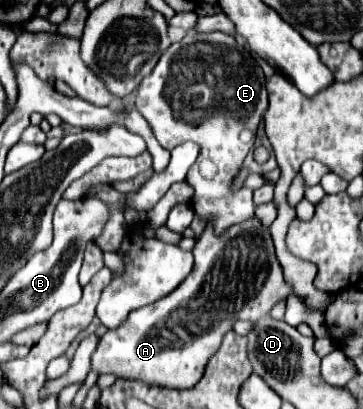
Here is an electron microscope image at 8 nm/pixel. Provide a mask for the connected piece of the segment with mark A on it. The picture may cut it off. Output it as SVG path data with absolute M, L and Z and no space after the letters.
M256 217L234 225L220 237L206 227L192 253L196 261L192 273L170 295L132 311L118 329L106 331L92 355L92 371L190 389L200 381L222 337L236 321L252 319L254 323L292 293L292 285L282 277L270 231Z

